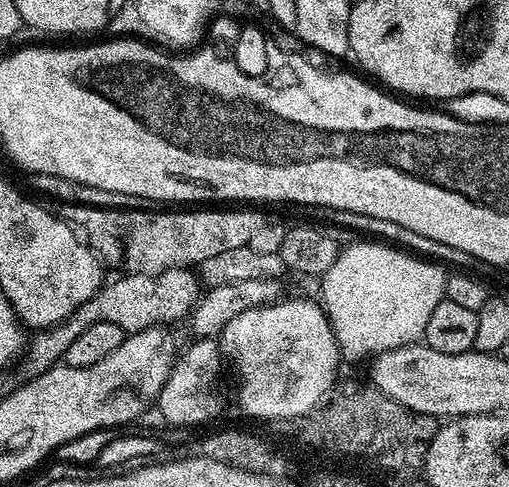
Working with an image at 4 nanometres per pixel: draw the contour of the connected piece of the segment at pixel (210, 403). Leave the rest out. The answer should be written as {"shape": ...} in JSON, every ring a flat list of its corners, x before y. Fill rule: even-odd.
{"shape":[[213,338,194,341,183,353,182,359,177,358,173,362,168,381,164,381,164,389,160,389,158,394,156,406,163,421,174,427,194,427,197,423,206,423,209,419,216,418,222,411,222,363,224,367,222,348]]}

